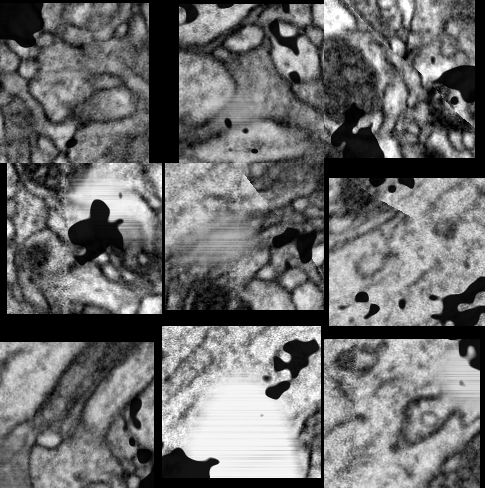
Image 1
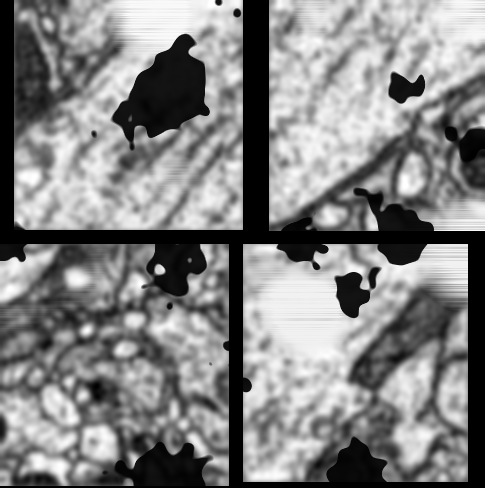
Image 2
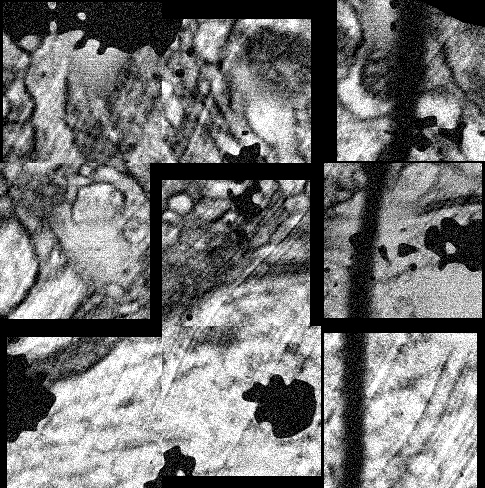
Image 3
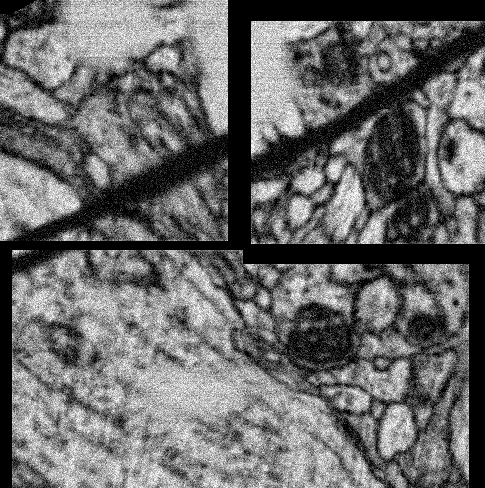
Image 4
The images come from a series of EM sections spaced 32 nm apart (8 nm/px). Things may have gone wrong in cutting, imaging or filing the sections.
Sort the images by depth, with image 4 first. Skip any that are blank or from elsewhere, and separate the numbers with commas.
4, 1, 3, 2

